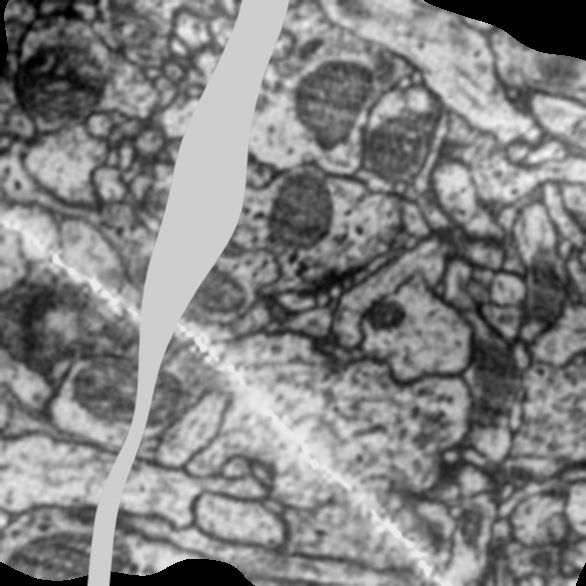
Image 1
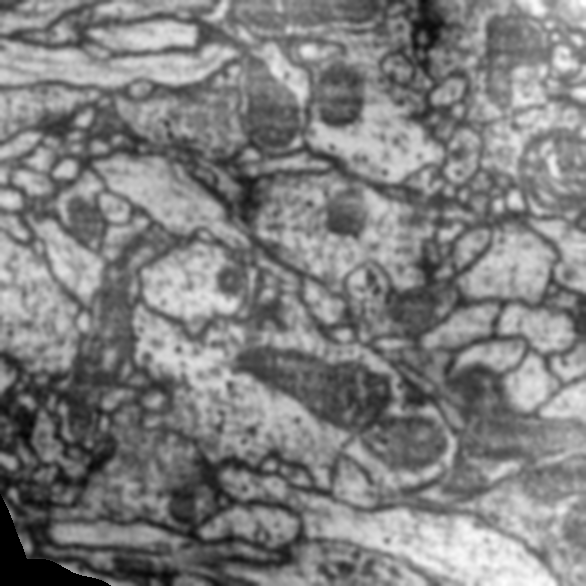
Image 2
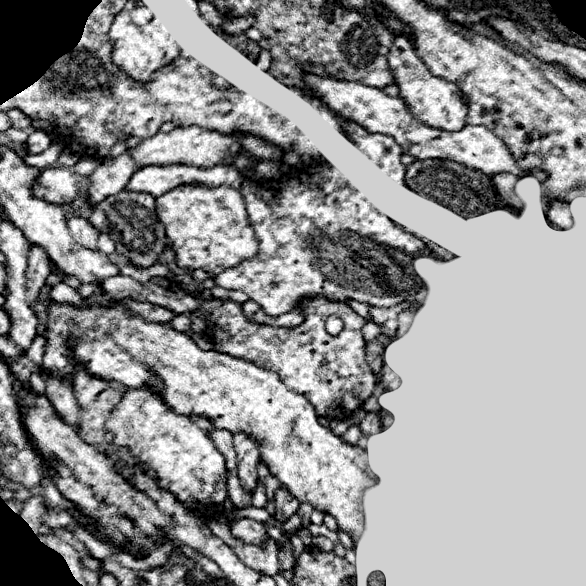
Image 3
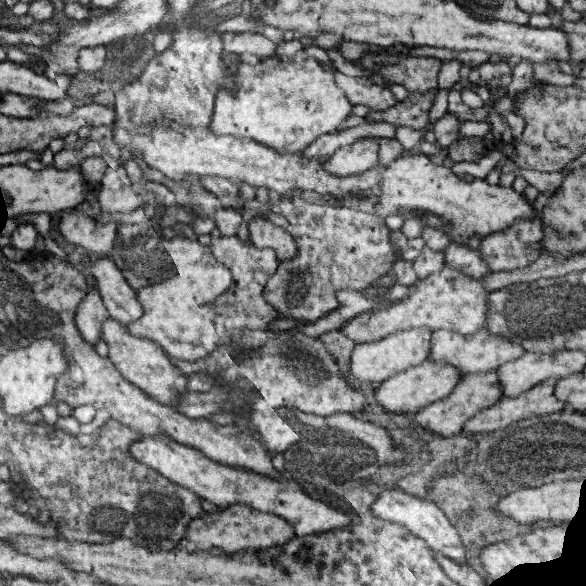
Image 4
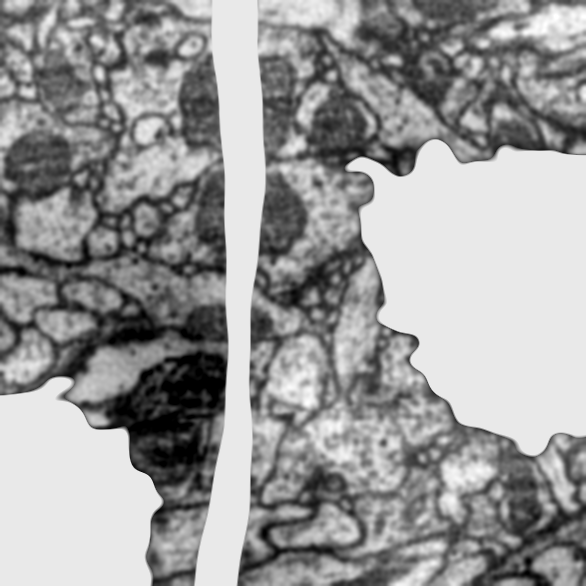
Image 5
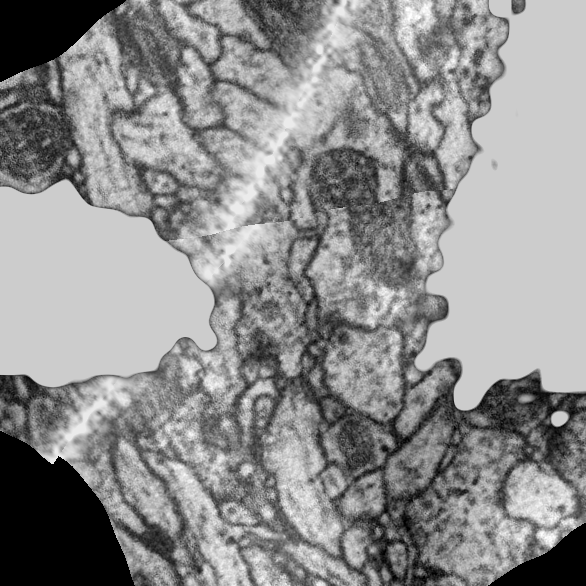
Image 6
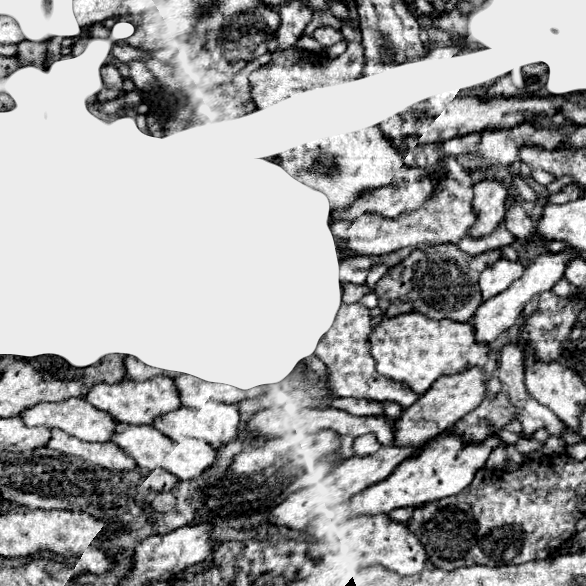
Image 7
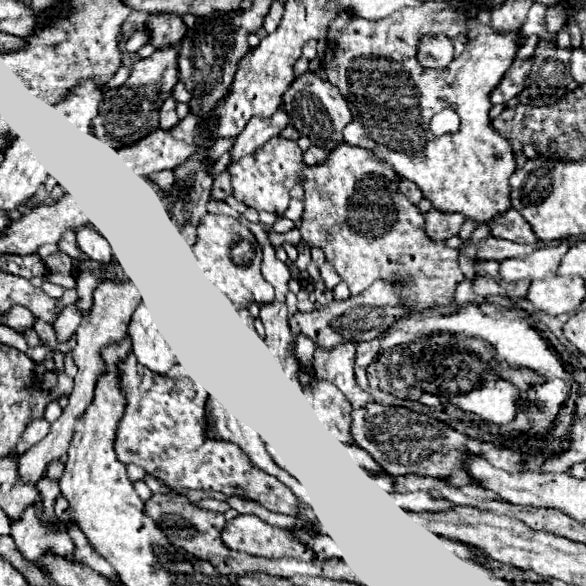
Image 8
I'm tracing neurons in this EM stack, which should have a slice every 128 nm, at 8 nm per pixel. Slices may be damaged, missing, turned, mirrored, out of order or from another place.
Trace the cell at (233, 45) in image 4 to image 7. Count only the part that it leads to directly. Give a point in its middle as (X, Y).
(327, 36)

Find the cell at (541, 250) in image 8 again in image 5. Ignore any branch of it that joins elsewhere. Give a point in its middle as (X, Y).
(98, 298)

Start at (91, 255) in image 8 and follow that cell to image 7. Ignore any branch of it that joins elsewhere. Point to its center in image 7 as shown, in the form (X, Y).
(489, 198)

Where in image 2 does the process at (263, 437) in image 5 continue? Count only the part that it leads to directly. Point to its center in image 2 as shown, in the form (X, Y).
(351, 486)

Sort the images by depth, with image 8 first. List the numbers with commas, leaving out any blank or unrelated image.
8, 5, 1, 2, 6, 3, 4, 7

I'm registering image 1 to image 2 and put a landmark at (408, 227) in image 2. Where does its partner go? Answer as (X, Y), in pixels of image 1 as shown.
(249, 205)

